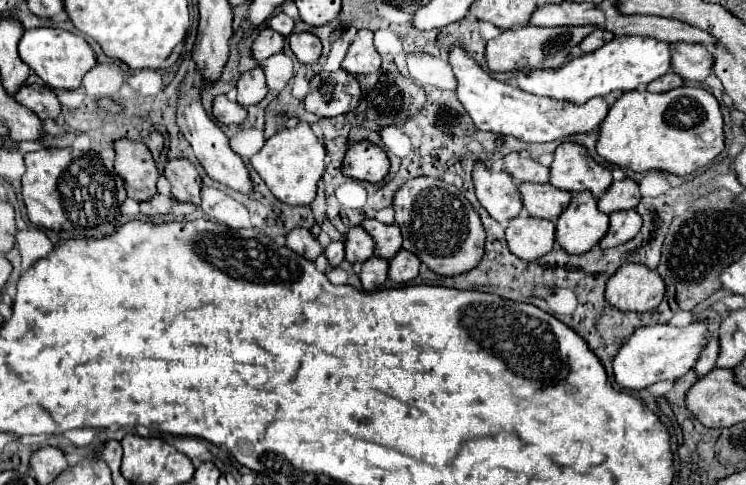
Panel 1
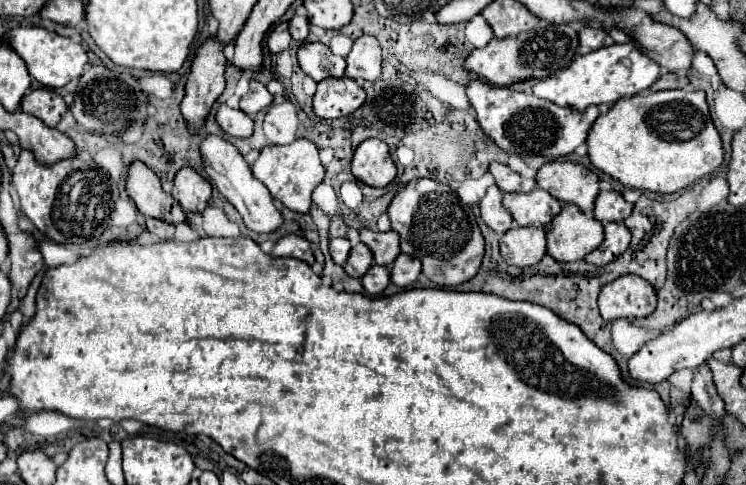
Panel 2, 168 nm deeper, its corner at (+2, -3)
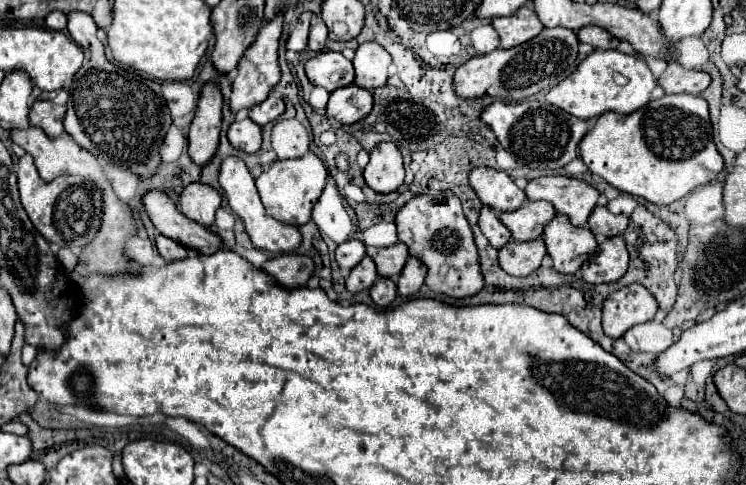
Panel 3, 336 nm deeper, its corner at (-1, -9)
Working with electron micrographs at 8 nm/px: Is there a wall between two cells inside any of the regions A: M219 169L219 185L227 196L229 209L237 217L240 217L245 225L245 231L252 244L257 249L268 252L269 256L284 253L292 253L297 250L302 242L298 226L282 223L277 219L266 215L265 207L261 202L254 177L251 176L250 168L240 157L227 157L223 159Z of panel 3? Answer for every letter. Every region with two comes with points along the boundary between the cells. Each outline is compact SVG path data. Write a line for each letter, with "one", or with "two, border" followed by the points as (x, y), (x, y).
A: one

